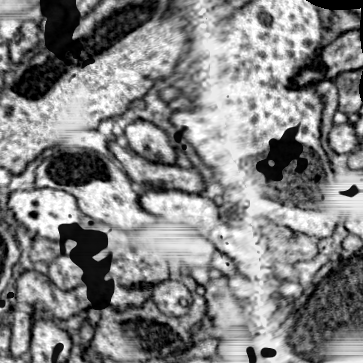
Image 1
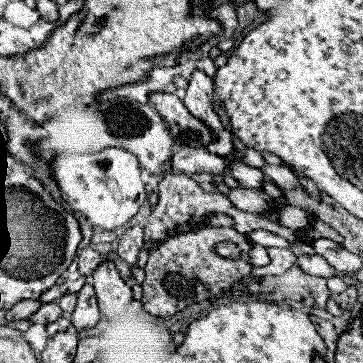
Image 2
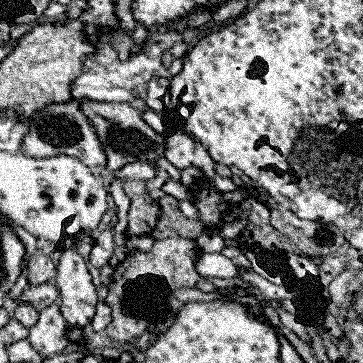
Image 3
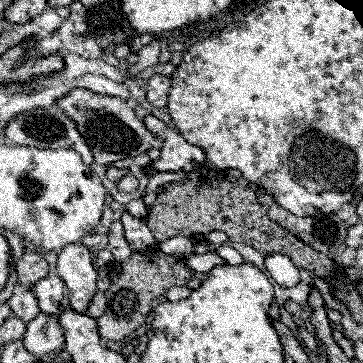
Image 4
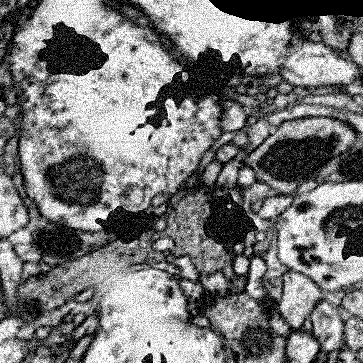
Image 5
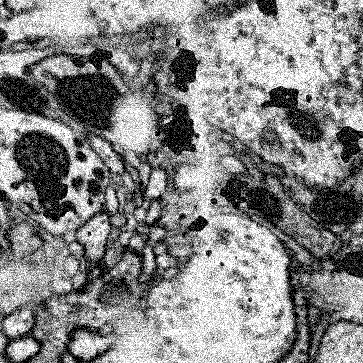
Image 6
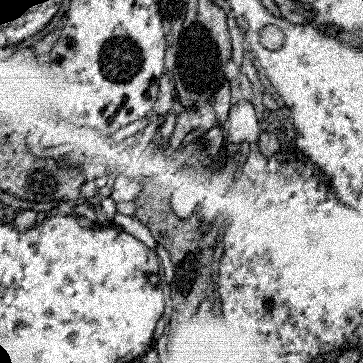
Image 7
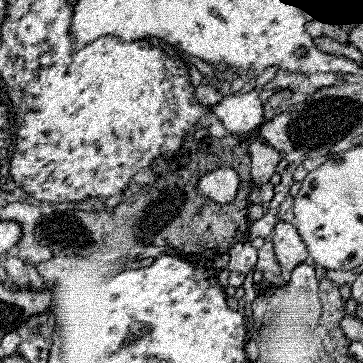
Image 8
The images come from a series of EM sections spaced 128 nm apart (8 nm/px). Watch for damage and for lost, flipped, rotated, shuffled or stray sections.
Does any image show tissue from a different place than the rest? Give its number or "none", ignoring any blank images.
none

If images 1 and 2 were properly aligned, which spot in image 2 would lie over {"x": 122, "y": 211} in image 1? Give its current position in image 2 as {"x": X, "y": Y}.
{"x": 177, "y": 170}

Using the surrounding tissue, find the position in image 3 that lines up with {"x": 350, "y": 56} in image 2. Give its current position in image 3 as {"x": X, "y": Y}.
{"x": 313, "y": 63}

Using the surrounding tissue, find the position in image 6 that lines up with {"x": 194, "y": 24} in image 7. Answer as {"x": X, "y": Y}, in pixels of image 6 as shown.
{"x": 43, "y": 78}

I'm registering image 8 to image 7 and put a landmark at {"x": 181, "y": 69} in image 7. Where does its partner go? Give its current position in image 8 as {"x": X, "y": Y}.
{"x": 308, "y": 148}

